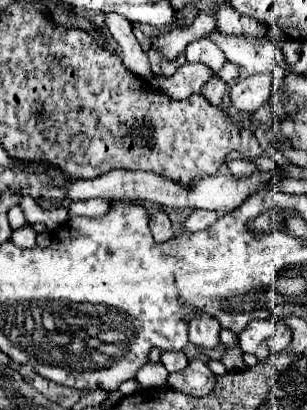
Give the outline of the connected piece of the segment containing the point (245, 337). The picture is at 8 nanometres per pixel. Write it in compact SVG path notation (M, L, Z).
M271 318L249 322L247 328L239 334L241 350L257 356L259 362L267 360L267 356L269 356L269 338L273 336L273 328L275 328L275 322Z

